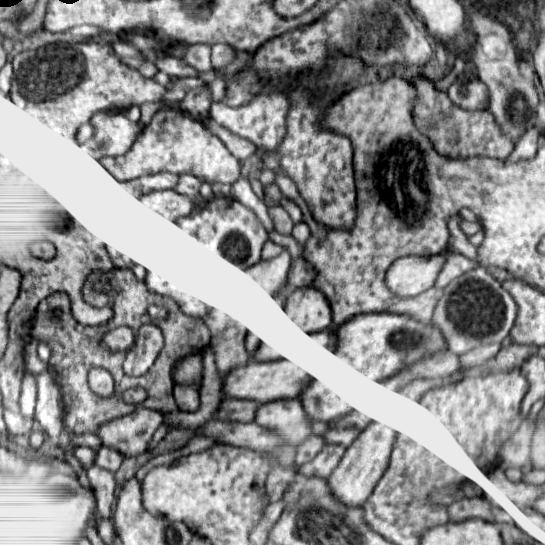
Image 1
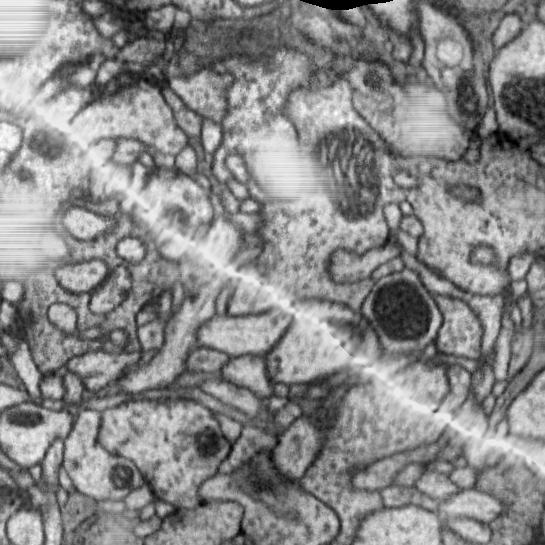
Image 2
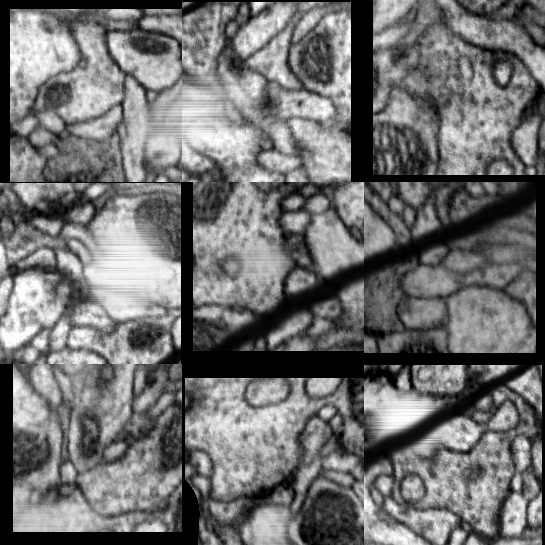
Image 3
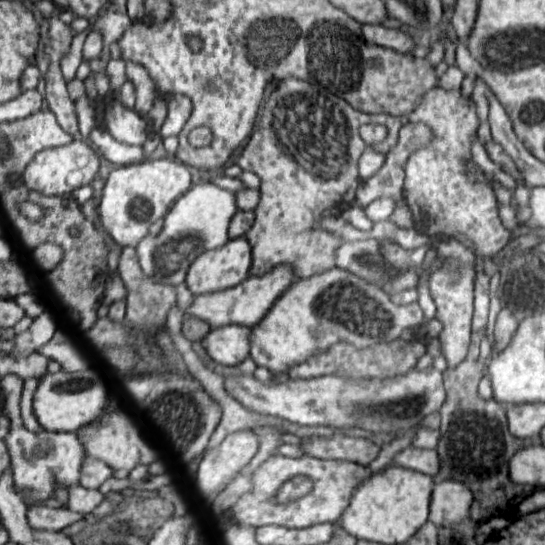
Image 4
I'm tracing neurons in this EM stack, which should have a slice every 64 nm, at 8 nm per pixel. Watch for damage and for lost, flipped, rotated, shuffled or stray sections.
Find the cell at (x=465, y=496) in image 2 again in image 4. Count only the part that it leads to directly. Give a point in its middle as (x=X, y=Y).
(x=423, y=460)

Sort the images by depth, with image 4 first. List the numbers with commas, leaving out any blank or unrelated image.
4, 3, 2, 1

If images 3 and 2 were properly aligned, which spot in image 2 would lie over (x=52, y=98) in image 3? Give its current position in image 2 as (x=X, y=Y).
(x=132, y=480)

